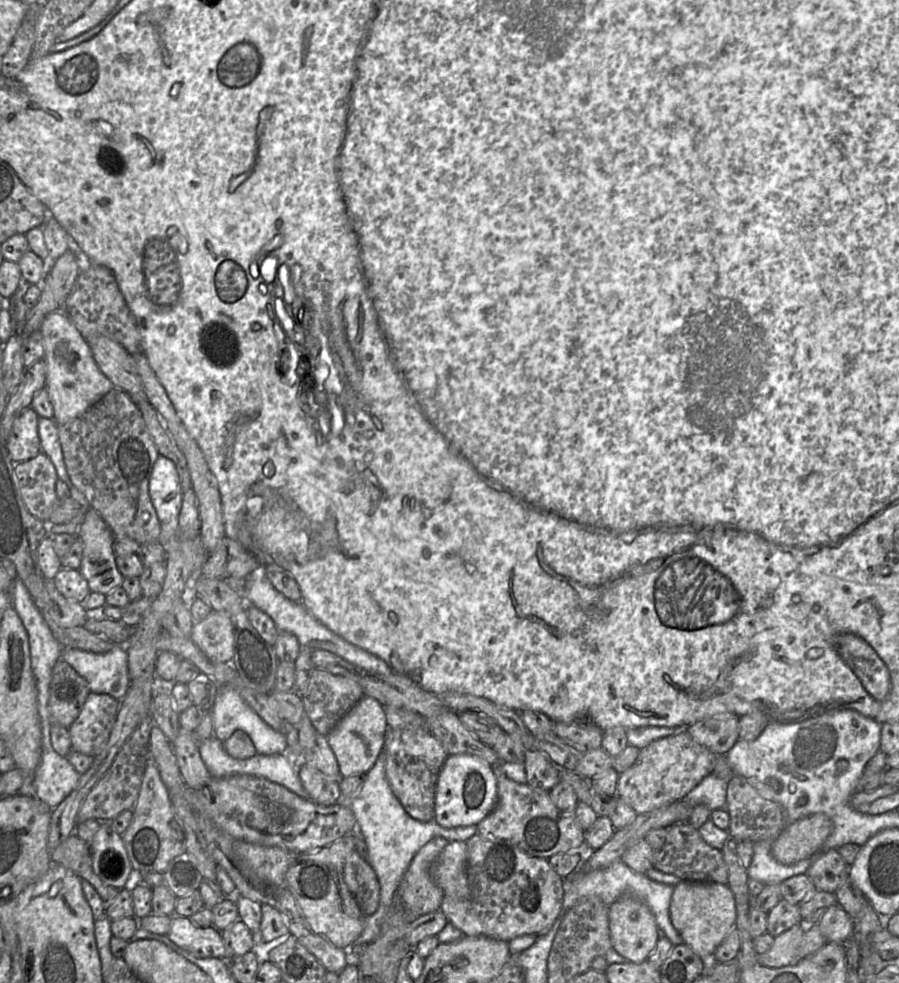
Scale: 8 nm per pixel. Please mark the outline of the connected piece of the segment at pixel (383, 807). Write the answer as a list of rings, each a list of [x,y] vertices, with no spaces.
[[[384,749],[375,764],[367,772],[367,778],[358,793],[349,800],[349,804],[357,823],[357,831],[363,836],[368,849],[367,862],[375,871],[380,884],[380,901],[377,911],[366,918],[363,932],[352,946],[367,946],[380,934],[382,925],[394,901],[396,892],[404,873],[410,866],[416,853],[430,840],[442,837],[451,841],[467,842],[478,834],[477,825],[457,828],[443,828],[433,818],[429,822],[413,819],[405,811],[391,790],[385,771],[386,755]]]

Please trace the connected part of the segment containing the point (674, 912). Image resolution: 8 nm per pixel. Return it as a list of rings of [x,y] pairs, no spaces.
[[[682,881],[674,887],[670,919],[684,944],[701,958],[710,956],[735,926],[736,907],[733,893],[728,885],[721,883]]]

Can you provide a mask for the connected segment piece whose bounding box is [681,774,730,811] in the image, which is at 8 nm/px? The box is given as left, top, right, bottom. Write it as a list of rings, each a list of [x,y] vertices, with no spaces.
[[[712,774],[708,775],[681,800],[692,806],[704,804],[711,811],[726,809],[729,780],[715,777]]]

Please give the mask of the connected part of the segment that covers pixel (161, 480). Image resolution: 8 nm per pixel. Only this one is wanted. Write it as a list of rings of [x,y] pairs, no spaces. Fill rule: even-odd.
[[[160,455],[153,466],[149,481],[149,495],[160,523],[167,523],[169,526],[173,526],[173,529],[177,531],[183,493],[176,466],[165,456]]]

